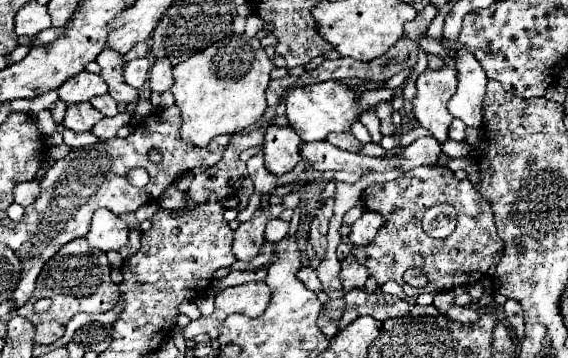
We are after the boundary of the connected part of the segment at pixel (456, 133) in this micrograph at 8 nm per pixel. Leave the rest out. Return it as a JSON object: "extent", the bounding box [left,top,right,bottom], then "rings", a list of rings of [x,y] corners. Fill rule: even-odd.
{"extent":[449,118,467,142],"rings":[[[455,118],[453,124],[451,124],[451,128],[449,128],[449,138],[457,140],[457,142],[465,142],[465,130],[467,130],[467,126],[461,120]]]}

